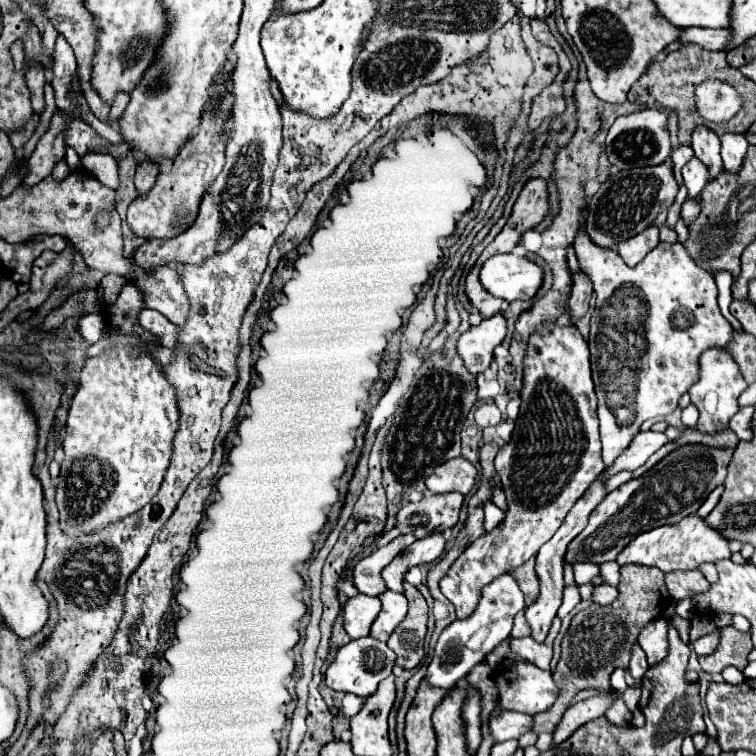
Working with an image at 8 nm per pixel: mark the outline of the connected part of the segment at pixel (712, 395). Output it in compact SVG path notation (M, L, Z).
M712 348L702 352L700 356L700 380L698 384L694 384L694 388L690 388L690 398L692 404L698 408L700 418L696 428L702 434L716 434L724 428L728 428L730 418L738 412L738 396L748 388L738 364L734 362L734 358L730 356L728 350L720 350L720 348Z

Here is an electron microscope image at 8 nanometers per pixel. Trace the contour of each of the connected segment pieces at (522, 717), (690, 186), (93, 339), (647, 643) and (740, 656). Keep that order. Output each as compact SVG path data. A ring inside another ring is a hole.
M502 710L500 714L490 716L490 730L492 730L494 742L520 738L522 734L530 732L532 725L532 716L516 711Z
M690 160L682 168L682 186L686 186L686 198L696 198L706 186L706 168L698 164L698 160Z
M88 314L84 318L78 320L78 332L82 334L82 338L88 342L88 344L96 344L102 336L102 328L104 328L104 320L100 314Z
M664 618L652 620L638 636L642 650L646 652L648 664L656 666L668 654L668 624Z
M732 626L720 628L720 632L722 632L722 640L720 640L718 652L699 657L702 670L709 674L721 673L726 666L744 670L748 664L746 656L754 648L750 632L740 632Z

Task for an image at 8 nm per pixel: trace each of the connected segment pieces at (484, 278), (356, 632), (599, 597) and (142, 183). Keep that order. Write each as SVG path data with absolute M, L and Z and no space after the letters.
M516 254L492 256L484 262L480 272L482 286L492 296L508 302L534 298L542 286L542 278L544 270L536 262Z
M364 594L350 598L342 610L344 630L348 632L348 636L352 640L368 636L380 610L382 610L380 598L372 598L372 596L364 596Z
M608 584L596 586L596 588L594 588L594 594L592 594L592 600L594 600L596 604L602 604L602 606L614 602L616 598L618 598L618 588L608 586Z
M143 160L142 164L136 168L134 176L136 194L144 194L144 192L148 192L148 190L154 186L158 174L159 166L157 163Z

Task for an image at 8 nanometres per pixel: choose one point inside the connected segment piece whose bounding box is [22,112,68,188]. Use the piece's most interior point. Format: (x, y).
(50, 148)

